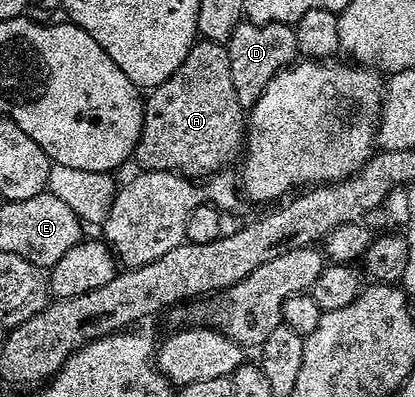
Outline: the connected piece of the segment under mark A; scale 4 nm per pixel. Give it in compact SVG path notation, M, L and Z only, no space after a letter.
M196 41L189 56L165 80L146 95L143 104L143 127L139 142L135 146L134 161L140 162L143 170L173 170L192 180L202 179L218 171L226 162L240 157L245 146L245 108L237 100L233 89L233 72L229 72L229 52L221 42Z

